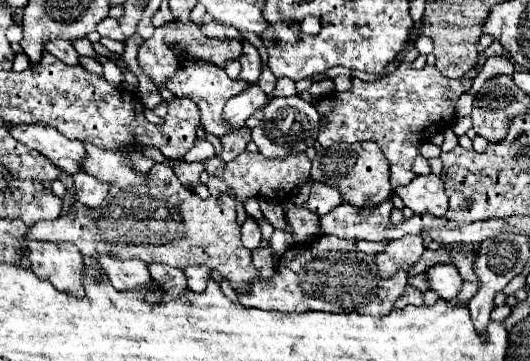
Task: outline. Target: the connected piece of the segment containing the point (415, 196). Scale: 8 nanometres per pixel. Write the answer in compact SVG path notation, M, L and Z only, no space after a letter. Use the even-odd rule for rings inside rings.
M418 175L410 185L394 189L394 193L404 201L414 213L430 213L442 217L448 209L448 197L444 193L444 183L438 175Z

